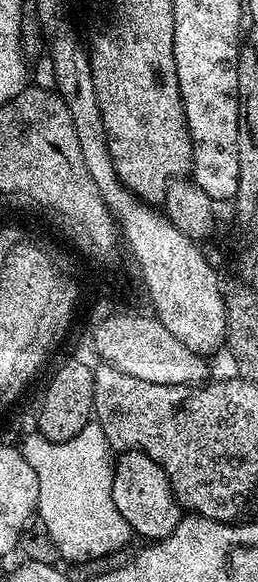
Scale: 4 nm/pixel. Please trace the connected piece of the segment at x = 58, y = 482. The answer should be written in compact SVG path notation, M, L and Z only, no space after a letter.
M91 420L81 428L72 439L63 443L52 442L39 454L39 458L31 458L39 470L51 470L51 474L38 474L39 504L37 516L45 522L49 536L56 545L57 552L63 562L78 564L89 561L91 558L105 557L107 553L115 553L127 546L126 542L133 538L131 526L117 510L117 504L113 502L113 472L115 463L113 451L107 444L107 437L98 421Z

